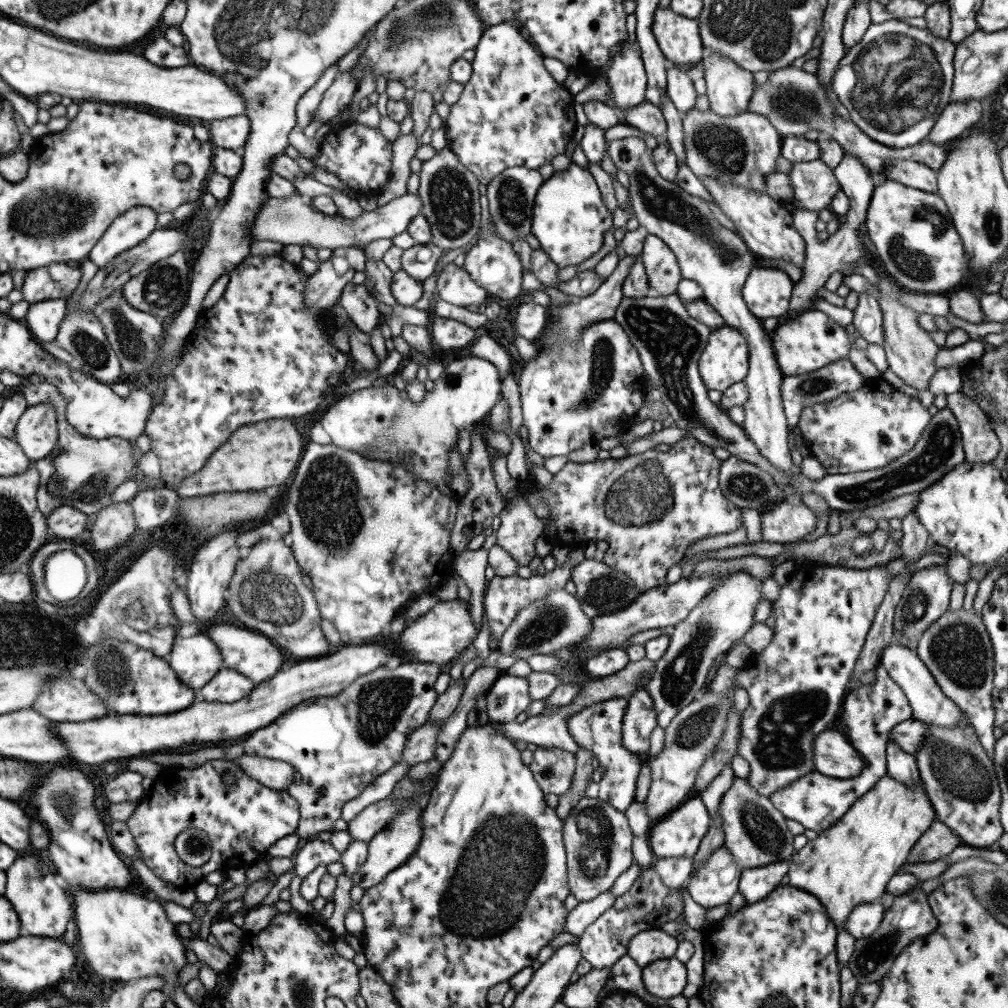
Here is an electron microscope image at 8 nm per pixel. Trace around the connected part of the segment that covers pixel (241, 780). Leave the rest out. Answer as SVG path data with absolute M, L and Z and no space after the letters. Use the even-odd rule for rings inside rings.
M211 759L192 769L162 767L152 779L149 790L142 794L129 819L124 821L132 834L136 848L141 852L141 862L159 880L163 879L177 890L185 892L193 891L195 885L204 880L204 877L209 872L219 871L221 864L223 864L224 869L239 868L239 862L241 864L251 864L253 860L264 859L271 844L279 840L279 838L295 832L298 818L297 801L288 795L287 790L276 791L267 788L259 784L255 779L249 778L234 763L223 759ZM229 773L233 776L235 782L224 787L223 783L221 783L221 778ZM190 826L204 832L209 839L210 857L201 866L192 867L183 864L174 849L175 837L179 832Z

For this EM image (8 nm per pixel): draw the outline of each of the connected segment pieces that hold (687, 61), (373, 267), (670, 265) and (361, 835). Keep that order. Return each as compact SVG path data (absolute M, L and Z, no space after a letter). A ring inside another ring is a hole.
M657 6L653 13L651 35L668 65L688 71L702 62L705 54L695 19L683 18L669 7Z
M366 258L363 272L365 278L362 284L376 304L393 307L395 298L390 291L392 272L380 260L370 258Z
M649 233L645 235L640 252L640 261L646 274L648 288L654 290L657 297L675 293L677 283L682 278L680 268L678 267L675 255L659 237Z
M388 796L363 808L351 821L346 822L346 829L353 841L366 844L395 818L396 812L400 812L400 806Z

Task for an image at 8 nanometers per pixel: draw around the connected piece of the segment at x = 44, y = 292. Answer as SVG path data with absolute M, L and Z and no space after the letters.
M53 263L24 273L20 291L29 305L47 299L69 298L81 278L78 265Z

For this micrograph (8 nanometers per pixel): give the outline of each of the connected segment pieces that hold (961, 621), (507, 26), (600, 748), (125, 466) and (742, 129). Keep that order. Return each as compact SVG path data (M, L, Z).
M962 608L946 610L935 622L928 626L927 630L923 630L923 635L919 637L915 650L918 659L927 667L940 691L948 699L951 699L959 707L959 710L966 714L970 726L977 735L979 744L983 747L985 754L992 758L995 742L992 733L994 710L990 699L994 671L992 667L993 650L986 628L980 619L980 614L977 614L972 608L969 610Z
M509 22L489 26L481 34L474 51L475 56L469 63L469 81L462 86L459 99L449 105L449 114L440 131L445 134L449 152L455 154L459 164L465 166L479 183L487 186L503 170L513 166L537 170L549 164L553 157L565 154L565 144L576 126L574 96L547 73L542 64L543 57L521 36L520 30Z
M611 697L607 700L586 706L567 717L567 730L578 744L579 749L588 750L599 760L596 781L599 784L598 799L608 802L615 810L623 812L634 802L636 779L642 759L638 759L621 742L621 721L626 709L626 699Z
M24 381L19 388L27 406L39 403L52 404L56 414L56 431L58 439L55 448L45 458L33 461L39 473L38 487L36 490L36 505L41 516L47 516L53 508L68 506L85 516L94 516L101 508L110 504L113 490L133 478L136 468L137 454L133 443L119 438L87 438L79 434L65 420L66 400L62 394L49 383L39 382L31 384Z
M694 108L683 112L683 162L701 182L715 177L724 185L765 193L765 177L775 172L775 162L780 156L782 136L774 126L759 113L740 112L721 124L718 114L697 111Z

